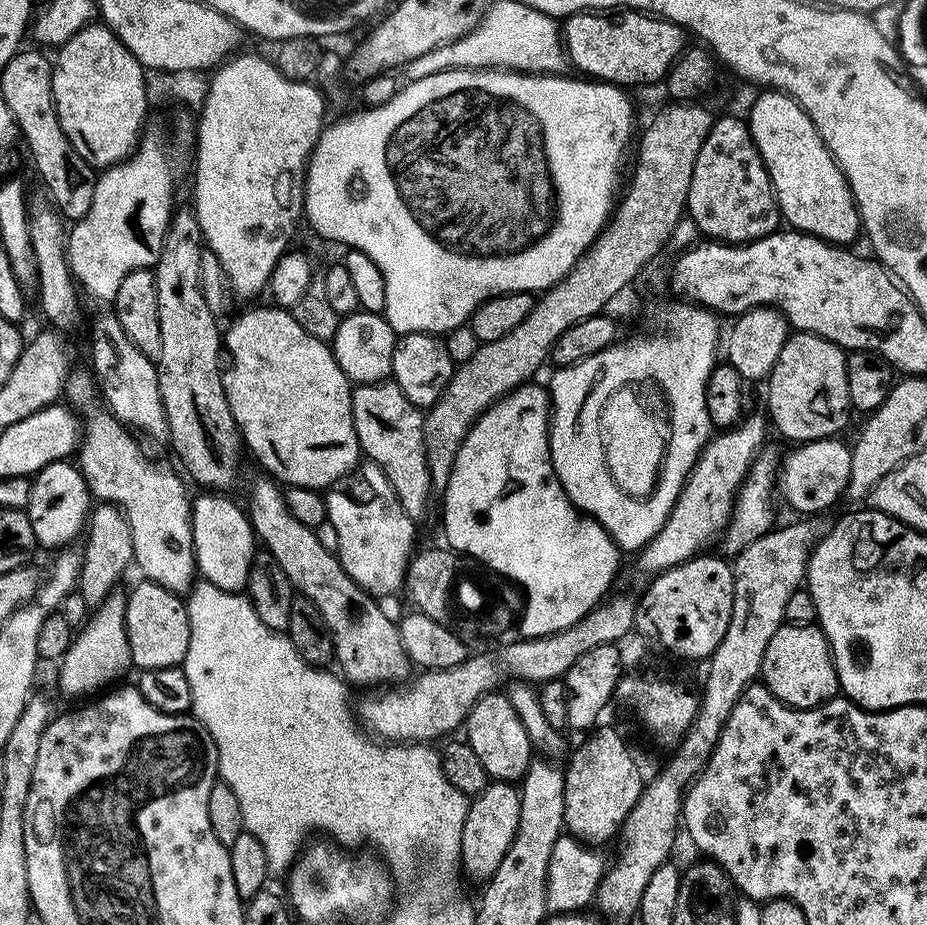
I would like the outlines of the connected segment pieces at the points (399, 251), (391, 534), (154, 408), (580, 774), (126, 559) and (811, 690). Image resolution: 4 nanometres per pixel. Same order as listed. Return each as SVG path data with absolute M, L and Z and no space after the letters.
M449 68L449 69L447 69L447 70L445 70L445 71L443 71L443 72L431 72L431 74L429 74L429 75L428 75L428 76L422 76L422 75L417 75L417 76L416 76L416 77L415 77L415 78L412 78L412 79L409 79L409 80L408 80L408 81L407 81L407 83L408 83L408 85L406 85L406 86L405 86L405 88L404 88L404 85L403 85L403 87L401 87L401 88L400 88L400 89L399 89L399 90L398 90L398 91L396 91L396 92L395 92L395 93L394 93L394 95L393 95L393 96L392 96L392 97L391 97L391 98L390 98L390 100L389 100L389 101L386 101L386 103L385 103L385 104L382 104L382 105L374 105L374 106L372 106L372 107L365 107L365 106L364 106L364 107L361 107L361 108L360 108L360 110L361 110L361 112L356 112L356 113L354 113L354 114L353 114L353 116L348 116L348 115L349 115L349 114L344 114L344 115L341 115L341 116L340 116L340 117L339 117L339 118L341 118L341 120L336 120L336 121L334 121L334 122L333 122L333 124L332 124L332 121L331 121L331 123L329 123L329 124L328 124L328 125L327 125L327 127L325 127L325 129L324 129L324 131L323 131L323 132L321 132L321 134L320 134L320 137L319 137L319 138L318 138L318 142L317 142L317 143L316 143L316 145L315 145L315 146L314 146L314 150L313 150L313 151L312 151L312 154L311 154L311 156L309 156L309 157L308 157L308 171L307 171L307 173L306 173L306 175L305 175L305 178L304 178L304 210L303 210L303 215L304 215L304 216L305 216L305 217L306 217L306 220L307 220L307 216L308 216L308 224L309 224L309 226L310 226L310 227L312 227L312 228L313 228L313 230L314 230L314 231L316 231L316 232L317 232L317 234L318 234L318 235L320 235L320 236L325 236L325 238L326 238L326 239L328 239L328 240L333 240L333 242L334 242L334 243L336 243L336 244L348 244L348 245L344 245L344 246L347 246L347 247L348 247L348 248L349 248L349 249L352 249L352 250L355 250L355 251L357 251L357 252L365 252L365 254L366 254L366 255L367 255L367 256L369 256L369 257L370 257L370 258L374 258L374 262L375 262L375 263L376 263L376 265L377 265L377 266L378 266L378 270L382 270L382 278L383 278L383 279L384 279L384 281L385 281L385 282L386 282L386 306L385 306L385 307L384 307L384 311L383 311L383 313L382 313L382 315L383 315L383 317L384 317L384 319L385 319L385 320L387 320L387 322L388 322L388 324L389 324L389 325L390 325L390 326L391 326L391 328L393 328L393 329L394 329L394 330L395 330L395 332L396 332L396 333L398 333L398 334L403 334L403 333L406 333L406 332L431 332L431 333L433 333L433 334L447 334L447 333L448 333L448 332L449 332L449 331L451 331L451 329L452 329L452 328L456 328L456 327L458 327L458 326L460 326L460 325L463 325L463 324L464 324L464 323L465 323L465 321L467 321L467 320L468 320L468 319L469 319L469 317L471 317L471 315L472 315L472 313L473 313L473 312L475 312L475 310L476 310L476 308L477 308L477 306L479 306L479 305L480 305L480 304L484 304L484 303L485 303L485 302L487 302L487 300L491 300L491 299L492 299L492 297L493 297L493 296L507 296L507 295L508 295L508 293L510 293L510 292L530 292L530 293L533 293L533 294L540 294L540 293L543 293L543 292L544 292L544 291L545 291L545 290L547 290L547 289L550 289L550 288L552 288L552 287L553 287L553 286L555 286L555 285L556 285L556 283L557 283L557 282L558 282L558 281L560 281L560 279L561 279L561 278L562 278L562 277L563 277L563 276L564 276L564 275L566 275L566 273L567 273L567 272L569 272L569 270L571 270L571 268L573 268L573 266L575 266L575 264L576 264L576 261L577 261L577 260L579 260L579 259L580 259L580 257L581 257L581 256L583 256L583 254L584 254L584 252L585 252L585 251L586 251L586 249L588 249L588 247L589 247L589 246L591 246L591 245L592 245L592 244L593 244L593 242L595 242L595 241L596 241L596 239L598 239L598 237L599 237L599 236L600 236L600 233L601 233L601 232L603 232L603 231L604 231L604 228L605 228L605 225L606 225L606 224L608 224L608 223L609 223L609 220L610 220L610 217L611 217L611 216L612 216L612 215L613 215L613 212L614 212L614 201L615 201L615 200L616 200L616 199L617 199L617 196L616 196L616 183L618 183L618 182L619 182L619 180L620 180L620 163L622 163L622 162L623 162L623 160L624 160L624 151L626 151L626 150L627 150L627 148L628 148L628 143L630 143L630 142L631 142L631 140L632 140L632 143L633 143L633 140L634 140L634 132L633 132L633 136L632 136L632 102L631 102L631 100L630 100L630 99L629 99L629 98L628 98L628 96L627 96L627 94L626 94L626 93L624 93L624 92L627 92L627 91L625 91L625 89L624 89L624 88L623 88L623 87L621 87L621 85L618 85L618 84L606 84L606 83L603 83L603 82L597 82L597 81L595 81L595 80L593 80L593 79L591 79L591 78L576 78L576 79L580 79L580 80L567 80L567 78L566 78L566 77L567 77L567 75L564 75L564 74L525 74L525 73L522 73L522 72L514 72L514 71L511 71L511 70L485 70L485 69L482 69L482 68Z
M371 462L365 463L363 468L364 484L372 491L372 497L369 500L355 500L354 497L347 496L344 492L329 491L326 496L327 523L330 528L332 524L332 532L336 535L334 551L340 557L340 565L346 570L346 574L350 574L350 578L354 578L356 585L373 597L392 596L399 588L401 591L405 587L408 579L408 564L412 561L414 549L417 547L417 525L406 514L406 510L402 510L390 482L386 482L386 474L382 474L382 470L378 470L378 466Z
M111 311L104 312L92 324L92 365L91 371L98 381L103 403L113 416L117 416L129 429L137 433L148 432L161 444L167 443L169 423L162 406L162 394L158 386L158 374L153 360L146 358L122 330L122 322Z
M612 726L595 727L565 765L563 818L567 833L589 847L601 847L616 832L643 792L646 782L623 738Z
M102 502L93 507L85 538L84 558L78 570L78 593L89 608L95 608L117 587L116 582L124 570L131 567L134 540L123 511L111 502Z
M781 624L774 638L770 638L770 646L766 646L759 679L790 708L817 708L840 692L840 679L836 677L836 662L832 659L828 638L816 624Z

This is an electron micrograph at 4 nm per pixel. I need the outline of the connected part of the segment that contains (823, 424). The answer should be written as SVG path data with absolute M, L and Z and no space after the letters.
M796 332L789 335L787 342L782 348L782 352L778 356L778 362L772 367L772 372L766 382L766 385L768 384L768 410L766 409L766 412L773 429L775 426L784 437L792 440L791 443L794 444L831 439L832 437L839 435L839 431L847 424L850 414L852 415L852 407L849 402L849 386L846 384L846 360L847 353L828 339L824 339L818 335L811 335L808 332Z

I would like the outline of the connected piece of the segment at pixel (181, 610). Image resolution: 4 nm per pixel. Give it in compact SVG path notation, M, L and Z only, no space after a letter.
M141 579L139 583L126 596L126 634L133 665L140 670L183 665L190 646L187 603L177 593L158 586L153 580Z

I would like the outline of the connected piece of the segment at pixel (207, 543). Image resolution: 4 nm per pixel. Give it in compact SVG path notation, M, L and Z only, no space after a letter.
M200 495L204 496L192 500L192 541L197 573L207 583L218 586L223 592L240 592L247 589L254 555L254 533L248 513L234 501L227 500L227 495Z

